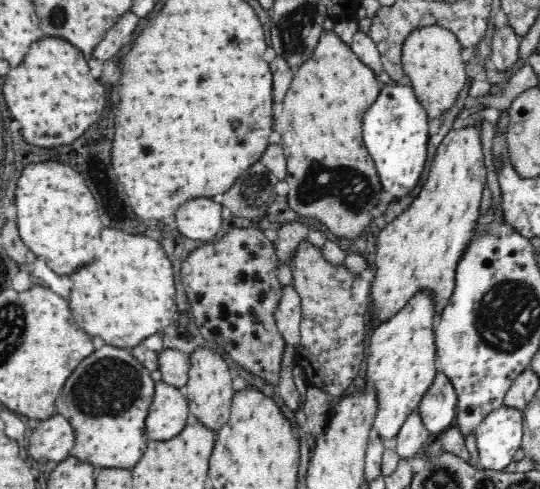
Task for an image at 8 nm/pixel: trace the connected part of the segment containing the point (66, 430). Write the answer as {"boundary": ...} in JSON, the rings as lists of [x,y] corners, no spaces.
{"boundary":[[[52,416],[44,422],[40,422],[34,432],[30,434],[28,442],[28,454],[36,460],[52,460],[52,462],[62,462],[70,456],[70,448],[74,446],[74,430],[70,428],[68,420],[64,416]]]}

